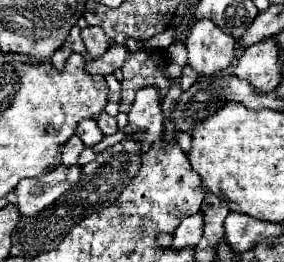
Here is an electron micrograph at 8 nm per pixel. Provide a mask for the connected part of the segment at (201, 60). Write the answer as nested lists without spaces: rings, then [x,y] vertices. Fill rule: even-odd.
[[[198,20],[186,38],[188,64],[204,76],[220,74],[232,64],[236,56],[234,42],[236,40],[216,28],[212,20]]]

